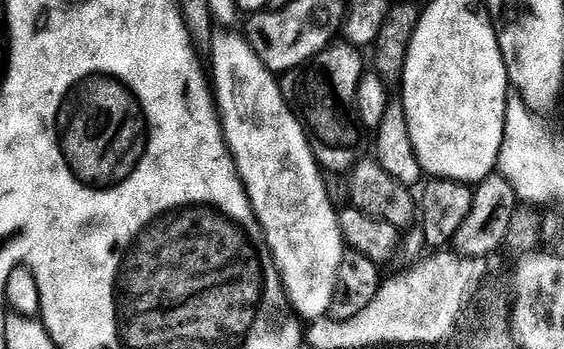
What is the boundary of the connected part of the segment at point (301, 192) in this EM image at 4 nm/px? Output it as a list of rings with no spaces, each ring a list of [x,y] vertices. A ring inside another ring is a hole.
[[[220,28],[213,33],[210,82],[214,90],[222,90],[222,86],[228,84],[226,80],[230,80],[230,74],[238,66],[238,74],[244,74],[248,68],[254,68],[256,72],[260,72],[260,76],[264,76],[264,82],[268,84],[268,106],[254,106],[254,116],[252,116],[252,138],[260,138],[260,180],[266,180],[268,230],[264,235],[268,241],[272,259],[276,261],[280,278],[284,281],[284,291],[288,294],[293,311],[304,320],[323,318],[330,308],[330,300],[334,300],[338,264],[342,264],[342,256],[346,249],[344,237],[340,231],[340,215],[337,207],[332,207],[332,198],[328,195],[327,184],[324,183],[323,176],[325,175],[306,140],[306,132],[282,96],[277,75],[269,71],[266,64],[259,59],[245,35],[240,32],[235,34],[236,32],[232,28]]]

